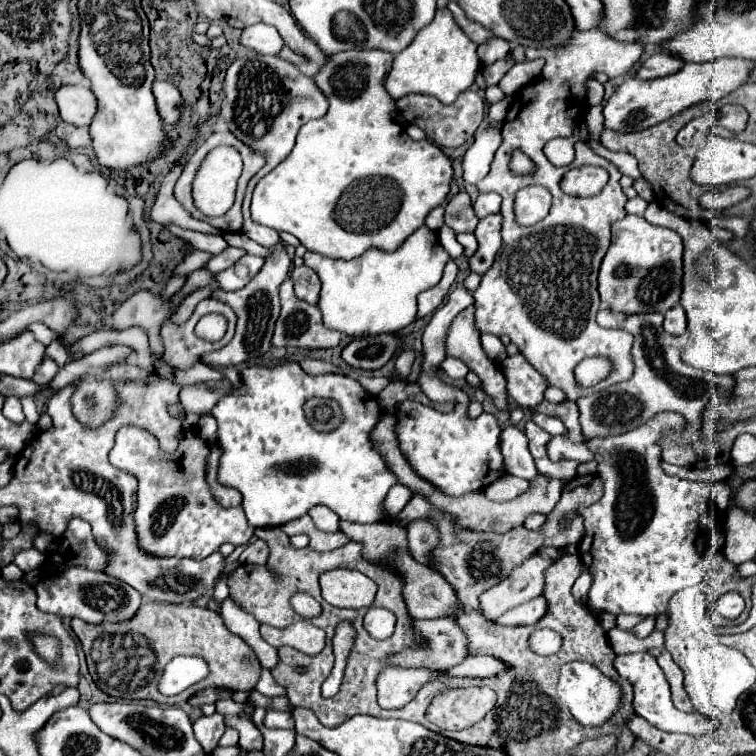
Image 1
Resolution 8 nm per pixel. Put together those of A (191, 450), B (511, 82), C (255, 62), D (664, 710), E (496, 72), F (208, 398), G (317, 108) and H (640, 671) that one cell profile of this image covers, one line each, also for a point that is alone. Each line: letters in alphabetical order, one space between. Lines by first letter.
A
B
C G
D H
E
F

